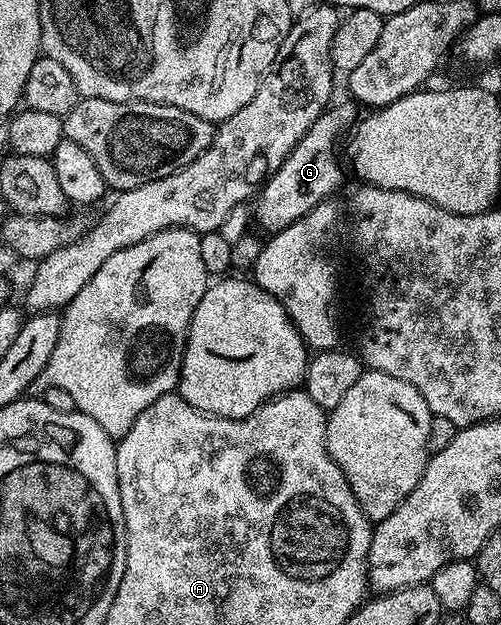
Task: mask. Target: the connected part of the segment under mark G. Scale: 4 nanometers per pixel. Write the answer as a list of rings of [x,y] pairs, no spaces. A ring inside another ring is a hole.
[[[352,101],[336,103],[325,108],[325,112],[315,121],[315,125],[311,125],[311,129],[303,133],[295,149],[291,149],[283,165],[279,165],[279,169],[272,172],[260,188],[255,199],[255,223],[258,223],[265,233],[287,229],[287,225],[309,215],[311,209],[315,209],[315,205],[326,202],[336,193],[337,186],[341,183],[341,163],[337,160],[339,144],[359,118],[358,104]]]

